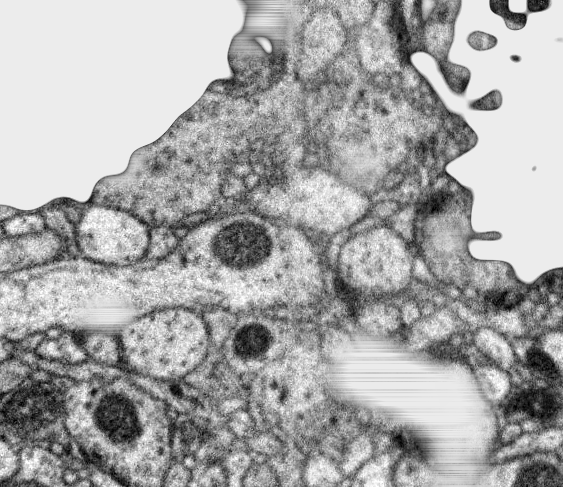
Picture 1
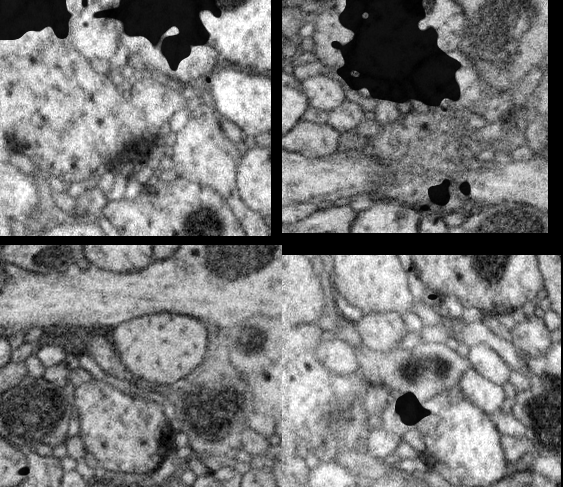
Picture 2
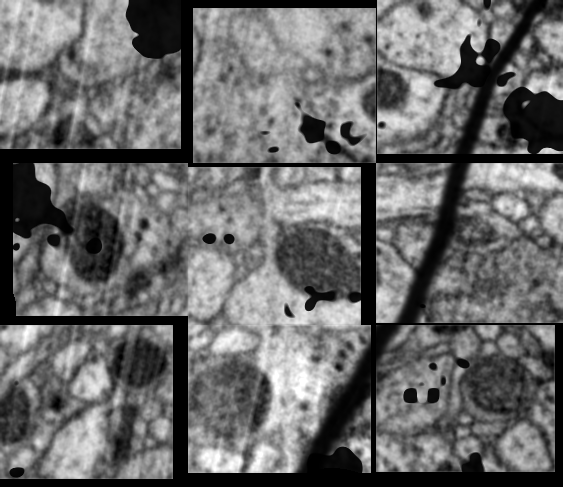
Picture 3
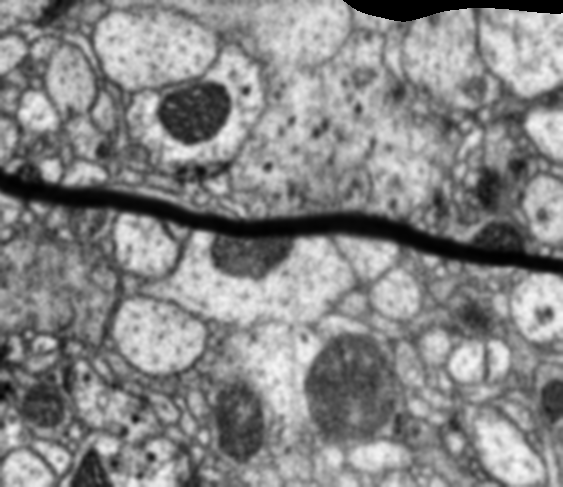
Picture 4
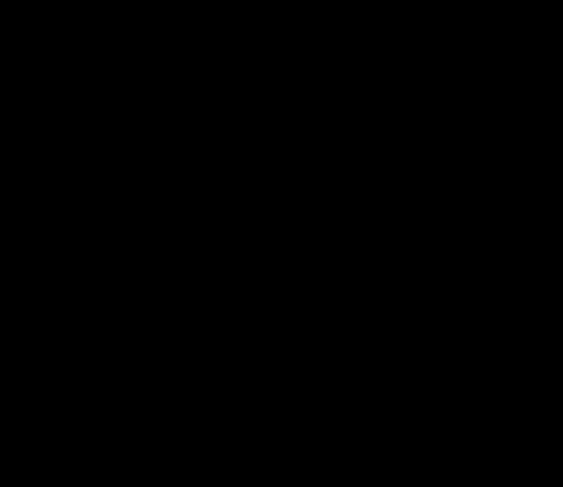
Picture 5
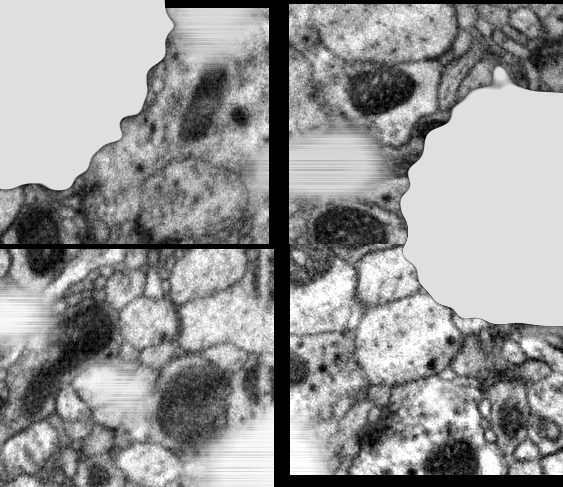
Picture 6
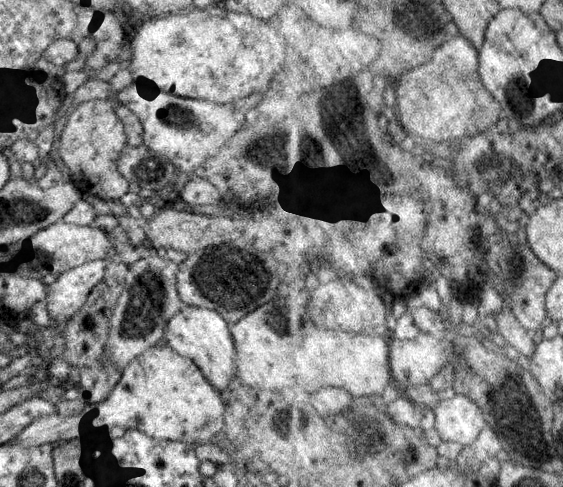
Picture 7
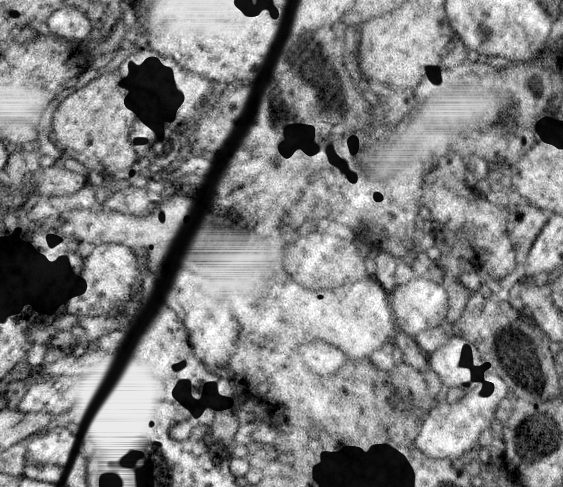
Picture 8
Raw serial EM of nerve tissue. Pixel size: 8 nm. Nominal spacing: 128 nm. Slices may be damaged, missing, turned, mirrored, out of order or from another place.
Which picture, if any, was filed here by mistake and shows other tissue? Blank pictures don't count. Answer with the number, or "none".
none

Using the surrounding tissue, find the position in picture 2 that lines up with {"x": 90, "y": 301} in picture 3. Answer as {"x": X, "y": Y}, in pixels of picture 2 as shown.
{"x": 493, "y": 315}

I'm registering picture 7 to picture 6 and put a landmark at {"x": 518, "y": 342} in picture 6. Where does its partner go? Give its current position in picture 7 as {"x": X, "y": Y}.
{"x": 56, "y": 396}

